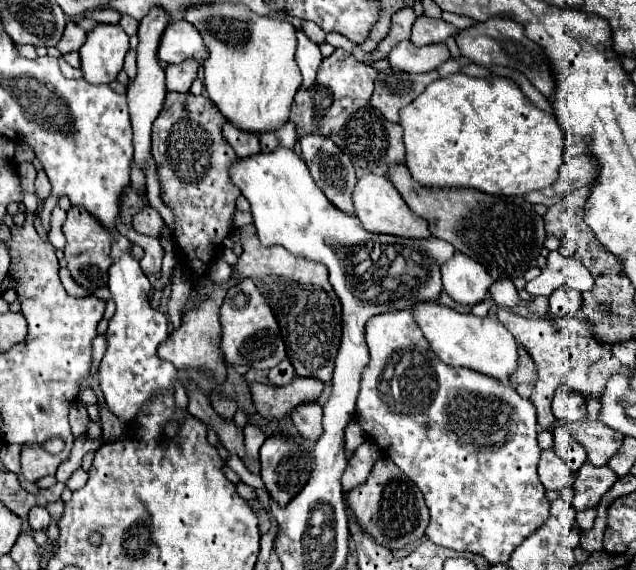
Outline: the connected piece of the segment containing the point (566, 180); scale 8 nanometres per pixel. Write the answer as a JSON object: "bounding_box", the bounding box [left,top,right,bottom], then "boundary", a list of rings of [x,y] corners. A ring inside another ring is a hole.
{"bounding_box":[525,155,597,207],"boundary":[[[589,155],[573,157],[563,163],[563,167],[559,171],[559,179],[553,185],[549,185],[547,189],[541,189],[541,191],[527,193],[525,201],[541,203],[541,205],[549,207],[549,205],[553,205],[553,197],[561,199],[561,197],[565,197],[563,193],[571,193],[571,191],[585,187],[587,183],[593,181],[595,175],[597,175],[597,165],[593,163],[593,159],[589,159]]]}

